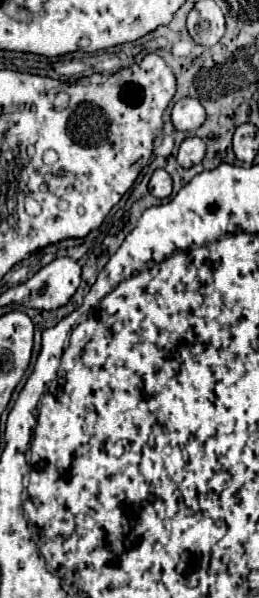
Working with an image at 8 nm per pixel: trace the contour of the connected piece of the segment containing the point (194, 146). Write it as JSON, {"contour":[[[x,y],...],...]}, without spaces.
{"contour":[[[198,136],[186,138],[178,148],[178,164],[182,168],[190,168],[194,164],[200,164],[204,154],[206,154],[206,144]]]}

